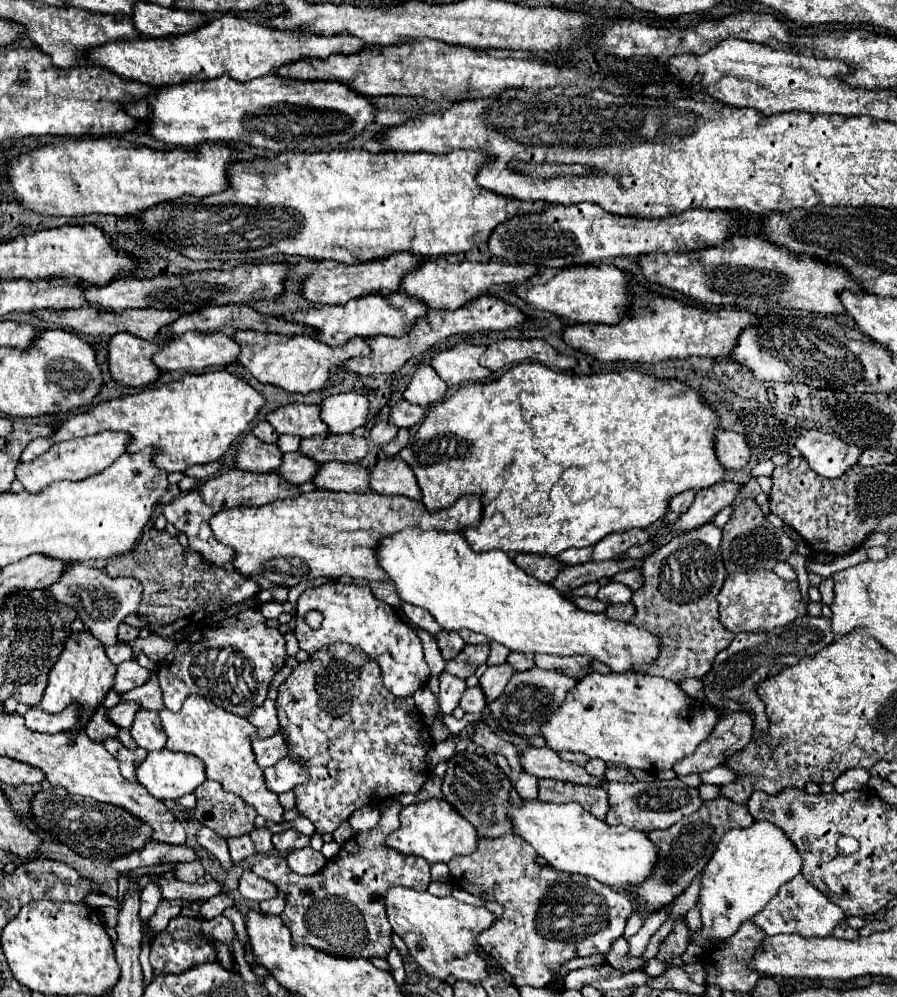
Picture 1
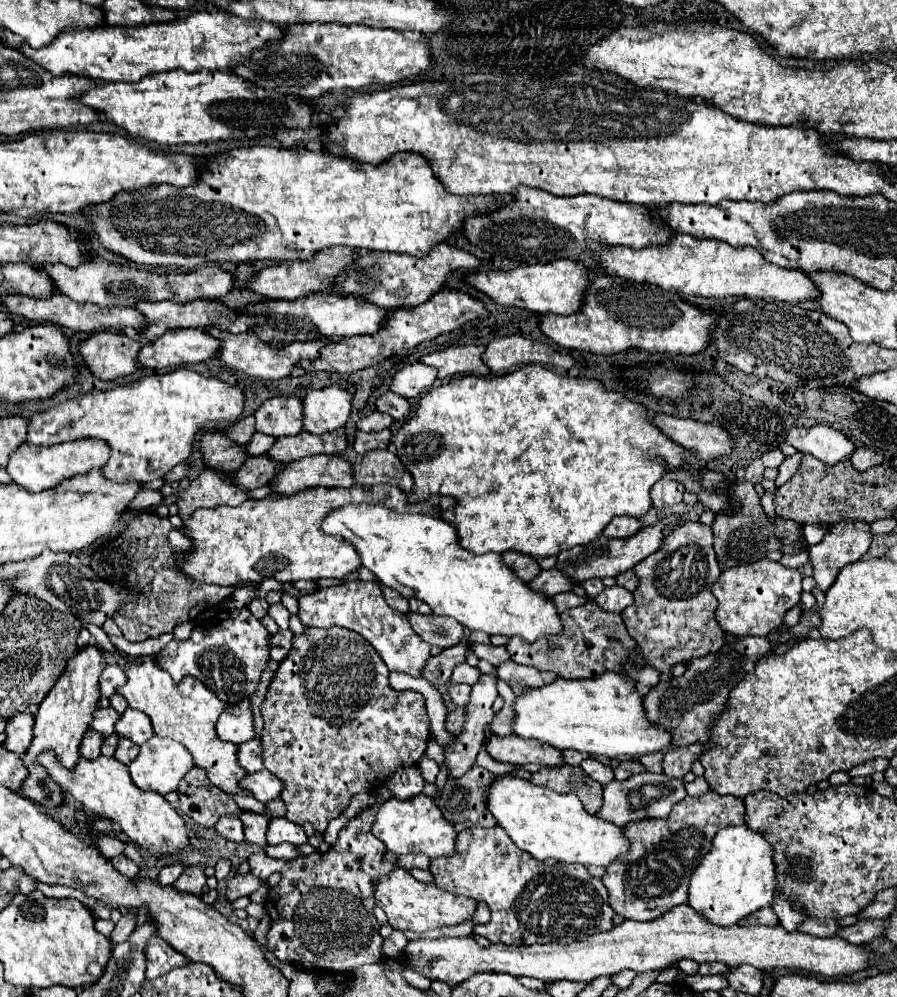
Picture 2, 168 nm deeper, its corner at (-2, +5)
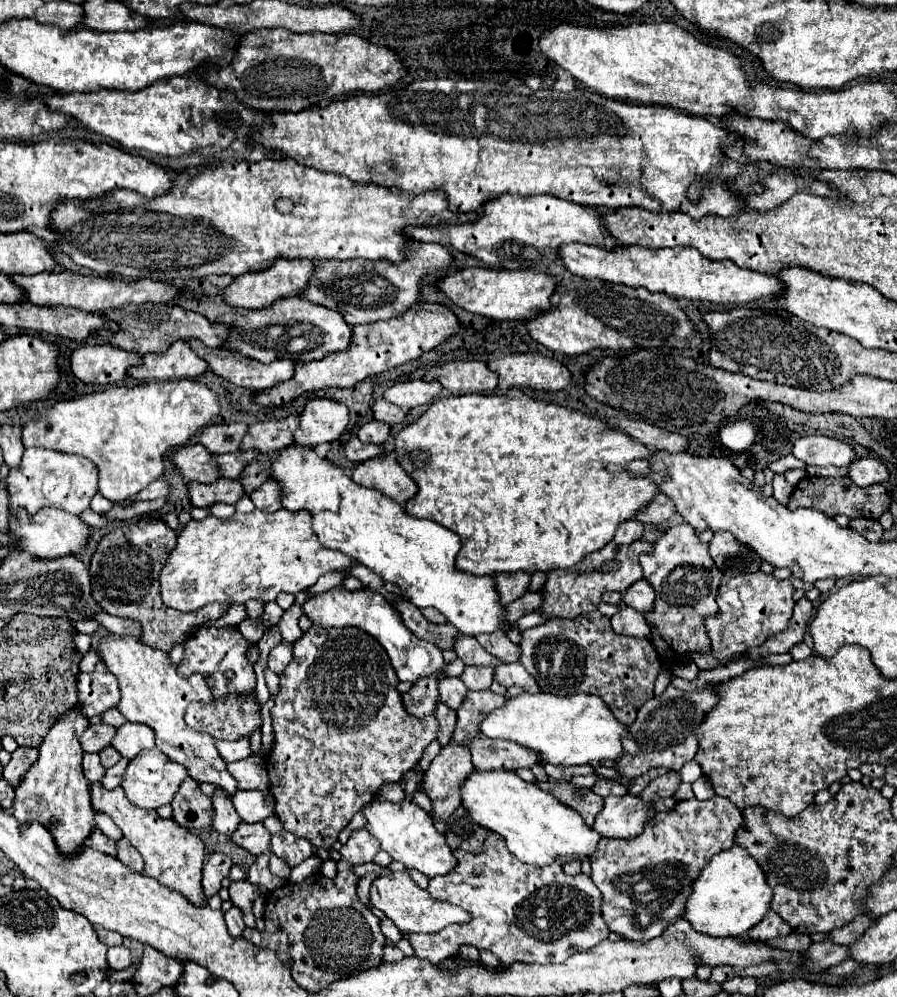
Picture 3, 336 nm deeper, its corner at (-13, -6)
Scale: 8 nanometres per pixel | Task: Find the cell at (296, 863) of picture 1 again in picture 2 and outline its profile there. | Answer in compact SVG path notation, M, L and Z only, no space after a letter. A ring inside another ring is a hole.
M293 844L265 846L265 852L267 852L267 856L271 856L271 858L277 858L277 860L279 860L279 858L281 858L281 860L293 860L293 858L297 858L297 856L299 856Z

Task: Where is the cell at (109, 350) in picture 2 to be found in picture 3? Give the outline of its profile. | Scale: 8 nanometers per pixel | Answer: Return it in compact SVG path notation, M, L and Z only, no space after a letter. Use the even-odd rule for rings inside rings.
M84 345L72 353L72 373L88 385L112 385L128 377L128 369L142 363L142 355L114 345Z

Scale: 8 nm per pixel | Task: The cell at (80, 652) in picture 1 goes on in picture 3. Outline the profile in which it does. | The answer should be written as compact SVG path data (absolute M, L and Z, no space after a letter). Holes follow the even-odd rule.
M78 703L56 719L40 743L38 761L26 771L16 787L16 799L12 807L18 821L40 821L54 835L56 845L64 853L78 851L94 829L94 809L90 805L90 787L82 771L84 751L80 747L80 737L86 729L88 717L82 713L82 705Z

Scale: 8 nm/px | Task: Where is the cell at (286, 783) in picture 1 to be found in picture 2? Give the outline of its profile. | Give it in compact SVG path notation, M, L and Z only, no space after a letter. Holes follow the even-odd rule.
M261 770L261 772L255 772L255 774L243 776L243 780L239 782L239 788L245 788L247 792L251 792L251 796L255 800L267 804L269 800L273 800L281 794L283 784L269 770Z

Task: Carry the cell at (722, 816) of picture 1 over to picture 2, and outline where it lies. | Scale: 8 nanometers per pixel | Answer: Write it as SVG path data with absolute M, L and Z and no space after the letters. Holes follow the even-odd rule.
M707 792L697 798L683 798L667 818L631 822L623 828L631 840L631 852L605 868L601 882L611 896L611 908L623 918L655 920L671 908L687 902L687 880L711 850L711 840L719 828L745 824L745 806L741 798Z

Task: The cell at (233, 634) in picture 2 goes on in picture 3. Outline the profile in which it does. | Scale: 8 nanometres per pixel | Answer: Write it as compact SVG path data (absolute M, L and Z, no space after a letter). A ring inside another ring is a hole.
M200 627L184 645L184 659L176 665L176 673L180 677L190 677L192 673L204 675L216 699L224 699L230 693L248 695L256 689L256 675L252 663L248 661L248 651L252 645L254 643L242 637L238 627Z

